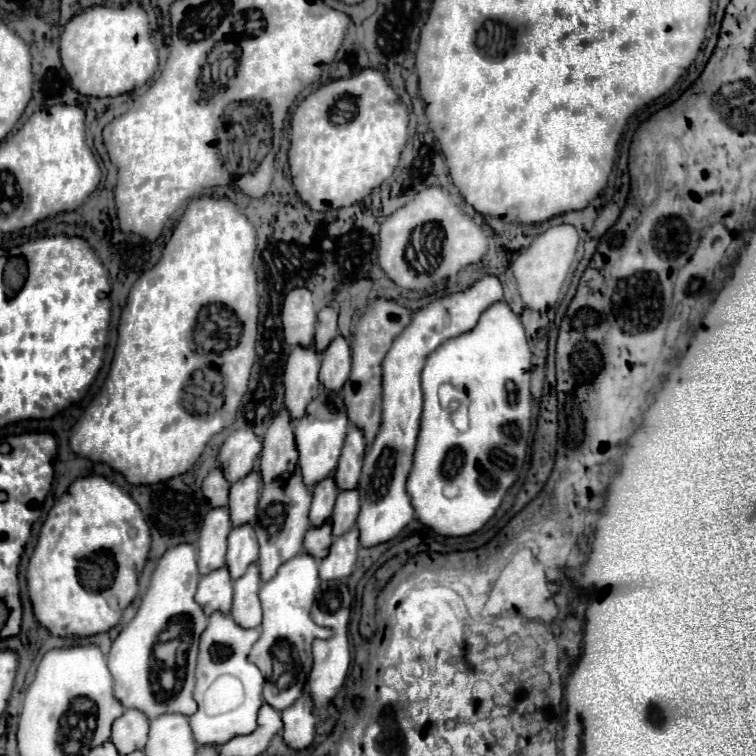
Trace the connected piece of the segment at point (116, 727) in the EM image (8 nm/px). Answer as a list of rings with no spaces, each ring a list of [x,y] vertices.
[[[126,709],[122,717],[118,717],[112,725],[110,741],[116,743],[120,755],[128,755],[132,751],[142,751],[148,737],[148,719],[144,713],[136,709]]]

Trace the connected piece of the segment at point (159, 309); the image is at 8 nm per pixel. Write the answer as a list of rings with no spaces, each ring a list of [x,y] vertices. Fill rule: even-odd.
[[[196,199],[190,201],[178,221],[160,261],[152,271],[140,275],[134,283],[128,303],[122,309],[118,325],[118,343],[114,361],[104,387],[88,405],[84,415],[70,431],[70,449],[90,461],[106,463],[122,473],[130,485],[152,485],[176,475],[184,475],[202,455],[206,443],[226,427],[226,415],[234,417],[238,403],[248,389],[250,369],[256,361],[256,319],[258,291],[252,257],[256,251],[256,231],[252,223],[228,199]],[[208,305],[224,305],[238,317],[238,327],[226,325],[204,327],[202,309]],[[206,367],[218,367],[222,375],[222,401],[218,409],[200,409],[188,395],[190,377]]]

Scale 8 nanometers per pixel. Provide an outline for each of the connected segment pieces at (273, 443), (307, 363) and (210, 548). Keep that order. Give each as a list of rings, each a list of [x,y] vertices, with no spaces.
[[[280,411],[264,435],[264,451],[260,457],[262,481],[268,483],[268,479],[276,479],[276,475],[288,475],[296,463],[298,451],[294,443],[294,427],[288,411]]]
[[[292,349],[284,371],[284,405],[292,411],[292,419],[300,419],[308,403],[318,395],[318,371],[320,355],[314,349]]]
[[[218,507],[210,509],[204,517],[204,525],[200,529],[198,537],[198,567],[200,575],[208,575],[208,571],[214,571],[216,567],[224,567],[226,559],[226,539],[232,529],[228,509]]]

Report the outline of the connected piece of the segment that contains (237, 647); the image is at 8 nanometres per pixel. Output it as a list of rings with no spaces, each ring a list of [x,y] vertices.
[[[212,613],[208,627],[200,635],[200,651],[198,651],[198,667],[196,667],[196,689],[194,701],[198,703],[198,711],[190,717],[192,735],[198,745],[224,745],[234,735],[248,735],[256,729],[256,717],[262,707],[262,685],[264,677],[260,669],[248,661],[248,653],[252,645],[260,637],[258,629],[242,629],[234,623],[230,615]]]

